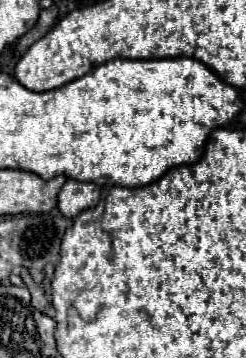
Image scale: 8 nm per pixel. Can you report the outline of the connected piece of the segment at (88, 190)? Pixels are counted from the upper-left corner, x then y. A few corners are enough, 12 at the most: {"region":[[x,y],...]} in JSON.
{"region":[[67,179],[57,207],[77,217],[99,203],[99,187]]}

